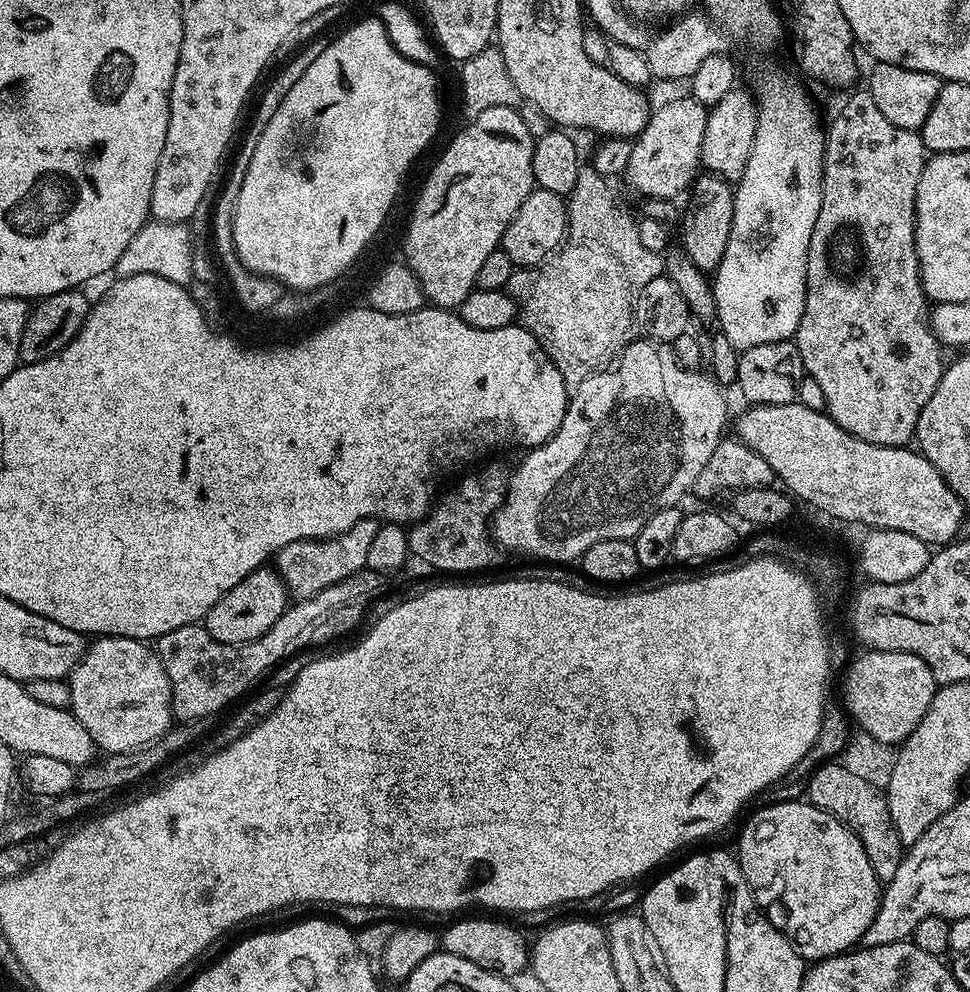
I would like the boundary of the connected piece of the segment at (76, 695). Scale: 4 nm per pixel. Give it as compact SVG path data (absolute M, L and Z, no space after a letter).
M102 636L93 639L85 647L83 658L76 663L71 676L67 677L67 681L70 686L70 702L72 703L70 711L78 718L78 722L82 722L82 726L86 726L86 734L90 734L90 738L96 743L97 749L101 753L129 752L132 748L142 748L145 744L153 744L159 736L163 736L169 728L173 727L174 717L172 715L172 687L170 686L170 678L166 674L159 656L143 640L131 640L125 636Z

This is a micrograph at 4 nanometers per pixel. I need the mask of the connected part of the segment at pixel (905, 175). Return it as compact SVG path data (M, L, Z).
M866 90L853 91L848 101L840 108L840 113L826 128L824 142L824 181L822 182L822 206L818 210L818 222L814 222L814 234L810 238L810 250L806 262L806 302L804 317L798 322L798 330L794 337L798 346L798 354L802 354L802 362L807 375L822 386L824 406L828 416L842 430L846 430L854 438L862 438L862 442L870 442L878 446L898 448L907 445L915 437L918 418L922 414L922 406L930 402L930 394L938 390L938 382L946 367L945 353L937 336L932 332L929 320L930 301L924 295L924 287L920 281L920 267L916 253L916 195L918 194L918 178L922 178L922 170L926 159L926 149L919 131L911 132L902 126L894 126L890 118L885 118L874 98Z

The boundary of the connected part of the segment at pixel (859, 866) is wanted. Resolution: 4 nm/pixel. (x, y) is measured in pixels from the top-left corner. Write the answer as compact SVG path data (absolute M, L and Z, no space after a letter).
M784 800L758 809L745 822L740 845L734 852L753 893L761 901L769 900L784 907L782 928L796 945L796 952L805 961L815 962L855 949L863 941L870 922L874 922L874 914L878 914L882 885L874 870L870 870L870 858L866 858L866 850L862 850L862 842L858 842L856 835L829 812L800 800Z

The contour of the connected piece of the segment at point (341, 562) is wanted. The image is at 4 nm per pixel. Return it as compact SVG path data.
M359 520L350 526L350 530L330 536L327 540L299 540L290 542L290 546L282 546L282 550L274 557L274 567L284 580L284 587L297 601L302 601L310 600L322 590L344 580L351 580L368 568L366 554L370 554L370 545L380 526L379 520Z

